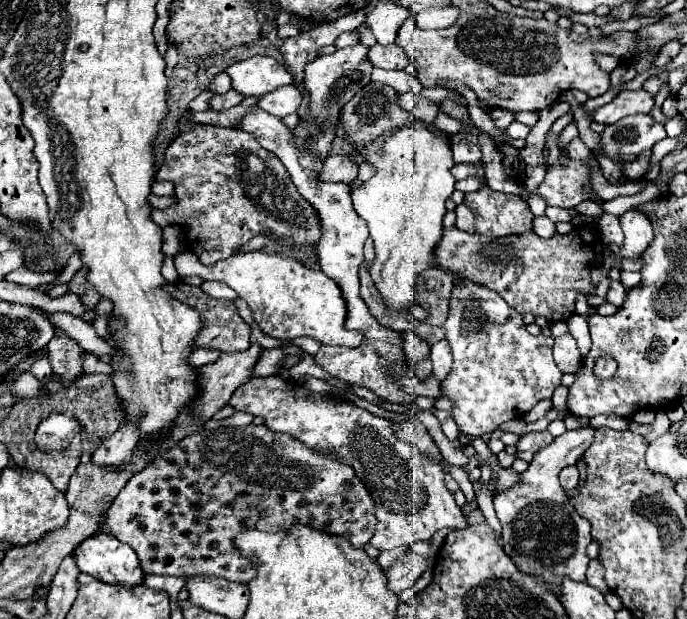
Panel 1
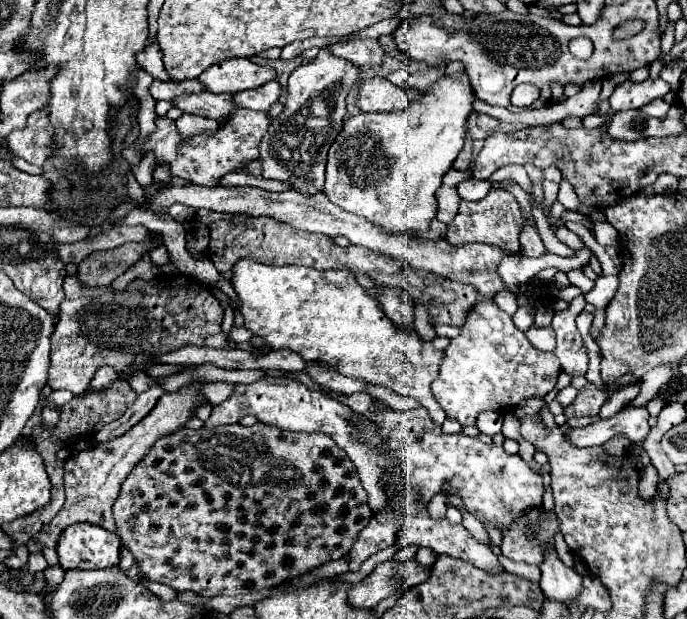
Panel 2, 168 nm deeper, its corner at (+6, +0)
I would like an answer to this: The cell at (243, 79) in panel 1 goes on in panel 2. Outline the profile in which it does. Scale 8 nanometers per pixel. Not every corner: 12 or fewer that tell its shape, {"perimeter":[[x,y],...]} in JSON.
{"perimeter":[[227,58],[197,76],[215,94],[257,88],[273,68]]}

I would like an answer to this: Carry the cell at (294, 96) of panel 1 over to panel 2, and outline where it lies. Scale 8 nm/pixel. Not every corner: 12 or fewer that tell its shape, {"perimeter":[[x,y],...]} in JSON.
{"perimeter":[[279,82],[233,94],[241,108],[269,110],[279,100]]}

